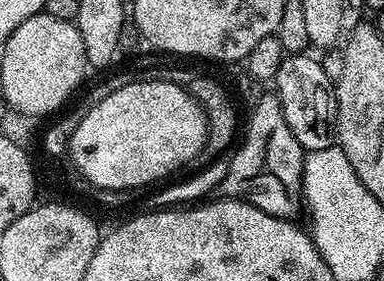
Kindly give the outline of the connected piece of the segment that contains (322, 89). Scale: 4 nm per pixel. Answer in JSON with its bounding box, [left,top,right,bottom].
[274,53,336,152]

